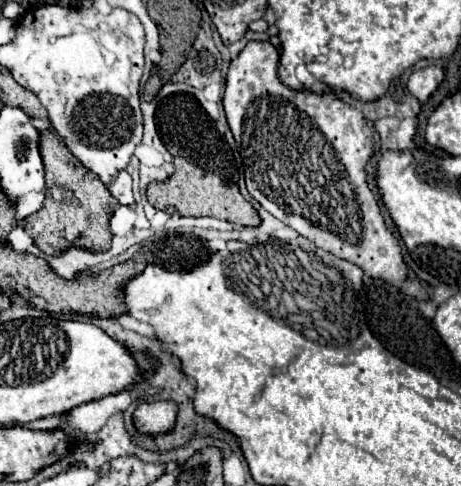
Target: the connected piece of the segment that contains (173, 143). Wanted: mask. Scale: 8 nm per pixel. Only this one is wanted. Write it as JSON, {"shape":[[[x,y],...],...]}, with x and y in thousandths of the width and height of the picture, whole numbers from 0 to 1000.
{"shape":[[[362,169],[341,193],[336,251],[345,280],[367,305],[380,337],[380,358],[358,374],[336,374],[319,387],[319,407],[341,432],[380,428],[393,444],[462,444],[514,465],[562,465],[557,432],[523,403],[514,370],[518,354],[501,321],[501,305],[475,280],[462,247],[419,193],[410,173]]]}

